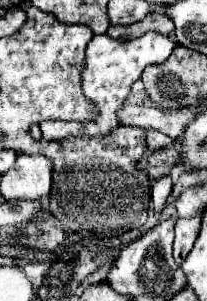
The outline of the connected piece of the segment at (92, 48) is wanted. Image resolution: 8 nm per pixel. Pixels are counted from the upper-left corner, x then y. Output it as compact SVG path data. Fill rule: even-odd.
M156 31L144 33L142 37L130 39L130 41L112 39L108 35L94 35L86 47L86 69L82 73L82 89L84 89L84 95L88 95L88 99L98 105L96 121L90 121L90 123L40 123L42 137L46 141L60 141L64 137L108 135L112 129L116 129L120 125L118 111L122 109L132 83L136 79L140 79L146 65L166 61L170 57L174 45L176 43L170 37L164 37L162 33L156 33Z

